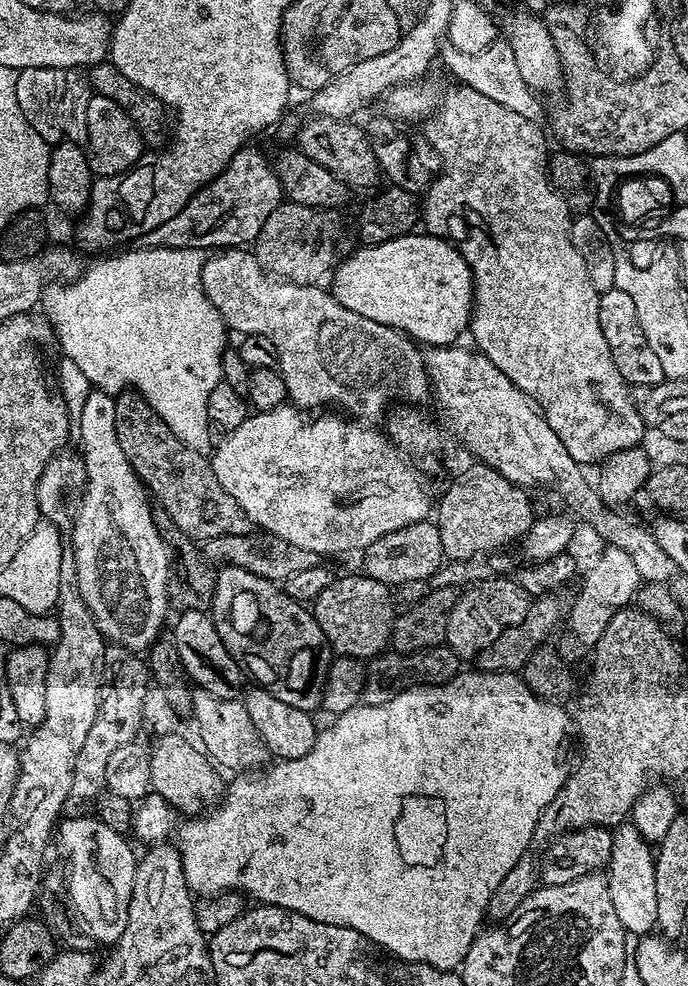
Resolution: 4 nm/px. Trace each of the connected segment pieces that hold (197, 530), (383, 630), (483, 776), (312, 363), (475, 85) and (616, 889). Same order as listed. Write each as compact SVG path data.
M124 390L115 397L115 401L118 446L122 446L122 454L126 454L126 458L132 463L132 469L146 485L155 503L160 503L168 511L175 527L200 542L218 538L222 534L246 534L253 531L252 519L242 510L242 506L238 506L238 502L234 502L234 498L230 498L230 494L226 494L226 490L222 490L222 482L214 478L214 470L205 453L196 452L182 443L174 434L174 430L170 430L170 426L166 426L166 422L158 418L158 414L146 403L143 396Z
M365 574L344 576L341 580L335 580L324 585L322 594L318 594L314 602L314 615L318 626L322 626L322 634L326 634L328 639L328 647L336 656L352 656L355 660L371 661L389 647L392 635L393 617L391 615L383 616L380 612L364 612L364 603L374 599L376 591L381 591L382 585Z
M461 671L444 684L407 688L386 702L361 702L339 713L334 726L319 733L314 746L302 758L273 763L273 768L265 776L237 775L237 780L229 788L227 785L219 801L221 804L212 813L209 811L207 815L185 819L188 821L180 828L178 851L189 888L196 894L228 894L235 890L245 897L253 896L256 899L253 901L261 905L273 904L318 922L354 930L365 941L373 940L378 947L385 948L390 955L408 964L459 969L481 931L480 919L485 919L490 894L498 890L498 882L502 882L502 878L506 878L506 874L510 874L512 867L529 851L528 844L533 843L532 832L541 810L558 794L566 776L565 769L560 769L560 747L564 744L564 735L570 732L569 713L567 716L559 703L543 700L534 694L519 675L471 671Z
M225 247L215 254L217 256L209 255L204 261L202 286L205 294L233 333L265 335L274 342L279 356L278 371L286 382L288 400L295 407L324 410L327 404L337 404L340 407L337 409L349 417L361 422L376 422L393 407L391 404L395 400L409 400L412 403L409 405L416 406L419 400L427 396L429 399L426 356L411 336L382 322L362 318L362 314L354 314L354 310L346 310L346 306L332 297L331 291L324 289L323 292L316 284L291 284L289 280L266 274L264 267L256 261L255 251L247 247Z
M497 38L483 55L464 54L454 47L446 46L441 49L440 60L441 62L443 60L451 74L459 79L457 81L461 85L478 90L480 94L485 94L499 105L506 106L508 110L522 115L522 118L534 122L542 120L542 106L526 82L527 77L523 65L515 45L509 39Z
M622 822L613 829L613 836L608 840L608 857L609 862L606 869L608 878L608 889L610 890L610 900L614 905L614 912L618 915L618 920L622 922L622 926L627 933L636 934L635 936L643 936L651 933L655 929L657 920L658 898L655 897L655 877L654 870L655 853L651 845L643 834L637 830L631 822Z

